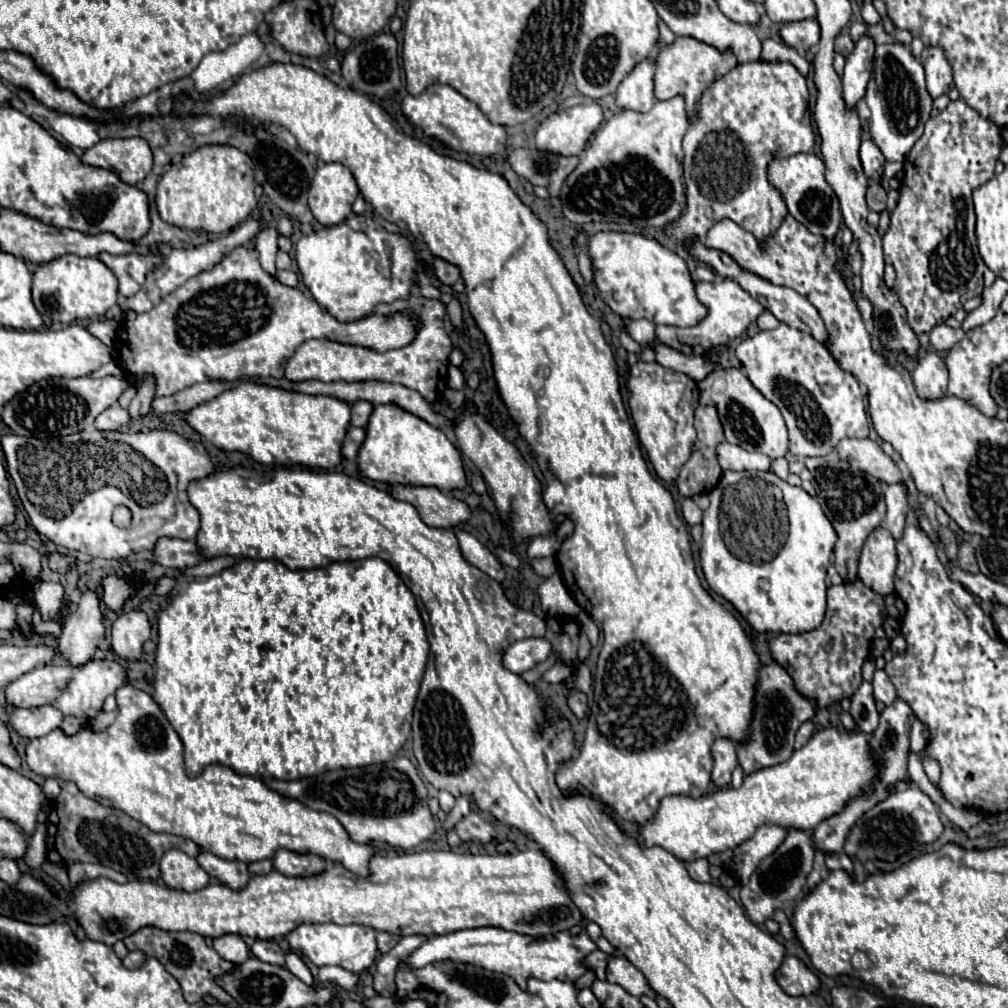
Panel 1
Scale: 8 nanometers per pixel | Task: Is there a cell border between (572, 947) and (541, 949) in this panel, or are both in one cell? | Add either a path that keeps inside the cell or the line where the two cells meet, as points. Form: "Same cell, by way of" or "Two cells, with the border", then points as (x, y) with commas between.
Same cell, by way of (558, 947)

